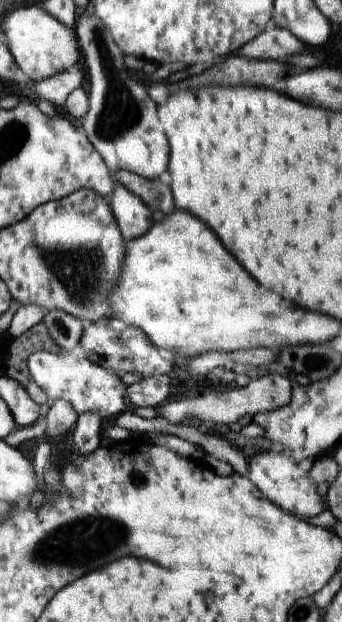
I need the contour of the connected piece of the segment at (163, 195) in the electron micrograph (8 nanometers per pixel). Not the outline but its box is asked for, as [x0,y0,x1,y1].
[112,170,174,215]

